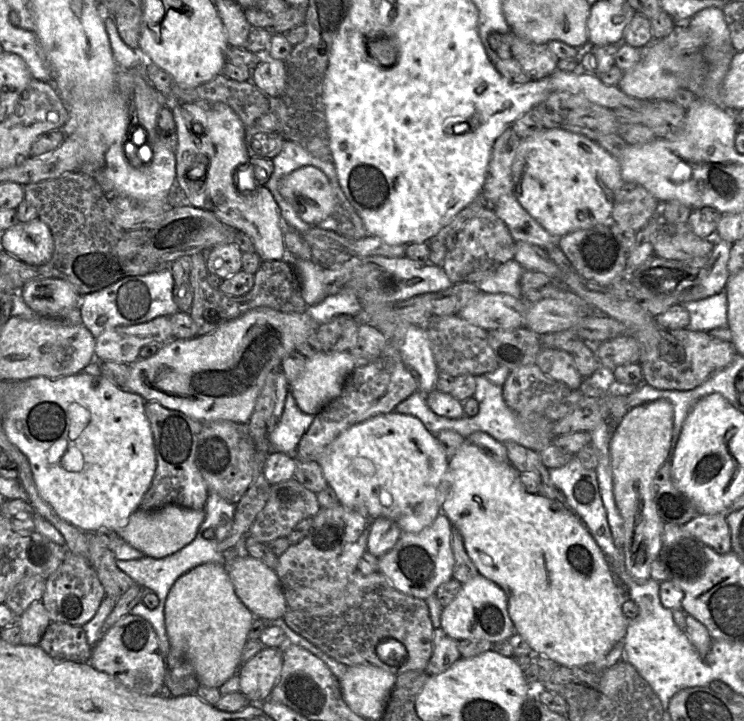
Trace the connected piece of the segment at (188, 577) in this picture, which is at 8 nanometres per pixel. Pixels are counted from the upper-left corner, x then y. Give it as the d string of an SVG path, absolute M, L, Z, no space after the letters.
M202 564L183 574L171 588L165 604L165 627L170 646L185 655L200 685L205 687L219 688L236 674L253 619L251 610L236 594L227 568L221 564Z

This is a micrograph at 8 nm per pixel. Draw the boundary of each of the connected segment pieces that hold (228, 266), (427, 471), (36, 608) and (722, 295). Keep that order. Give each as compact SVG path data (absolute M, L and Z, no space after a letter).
M221 244L207 252L206 267L221 280L242 270L242 251L235 244Z
M396 411L374 416L361 423L355 424L343 431L336 437L329 445L327 445L322 452L317 456L317 461L320 464L324 477L335 493L338 496L340 503L346 508L360 513L362 516L374 520L378 517L385 517L391 519L400 527L401 531L408 533L418 533L427 526L431 525L438 514L441 512L441 506L437 499L437 492L444 475L447 471L448 458L439 444L437 438L430 433L424 424L416 417L409 414L402 414Z
M42 601L33 602L17 619L21 630L22 645L35 646L40 642L46 628L51 623Z
M725 290L705 299L682 305L689 312L690 322L686 328L691 331L709 331L714 328L728 327L728 301Z

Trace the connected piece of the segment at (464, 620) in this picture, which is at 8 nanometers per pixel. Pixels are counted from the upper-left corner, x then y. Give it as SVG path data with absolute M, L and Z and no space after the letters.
M480 574L461 584L454 599L443 607L440 621L445 633L457 641L477 639L495 643L509 640L515 633L508 613L506 594L496 583Z

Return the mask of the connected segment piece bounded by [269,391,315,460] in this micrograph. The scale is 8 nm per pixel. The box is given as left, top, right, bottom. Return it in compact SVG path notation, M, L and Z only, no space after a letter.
M288 391L283 414L269 435L271 447L275 452L295 455L296 460L314 459L305 453L298 453L297 447L313 423L315 415L302 412L293 398L293 395Z

